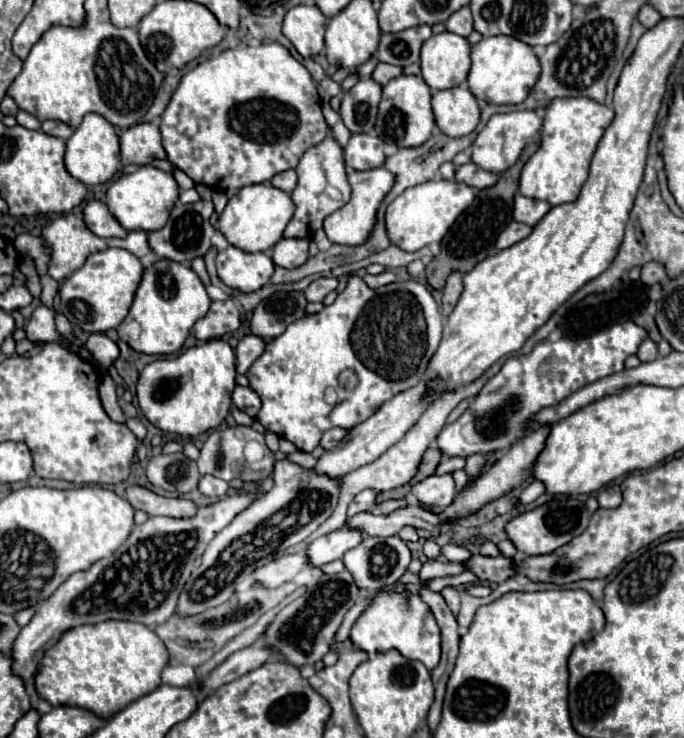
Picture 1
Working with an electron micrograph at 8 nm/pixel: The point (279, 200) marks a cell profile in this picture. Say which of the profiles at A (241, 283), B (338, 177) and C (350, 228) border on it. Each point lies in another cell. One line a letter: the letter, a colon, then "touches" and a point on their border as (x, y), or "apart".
A: touches (247, 250)
B: touches (292, 215)
C: apart

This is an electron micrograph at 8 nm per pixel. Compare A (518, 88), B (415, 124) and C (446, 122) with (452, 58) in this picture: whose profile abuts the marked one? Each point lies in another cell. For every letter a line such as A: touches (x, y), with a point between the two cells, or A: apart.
A: touches (470, 64)
B: touches (426, 83)
C: touches (449, 88)

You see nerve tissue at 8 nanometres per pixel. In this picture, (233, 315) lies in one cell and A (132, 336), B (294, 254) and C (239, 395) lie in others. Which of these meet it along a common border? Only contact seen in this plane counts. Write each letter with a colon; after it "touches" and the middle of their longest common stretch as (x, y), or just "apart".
A: touches (202, 317)
B: apart
C: apart

